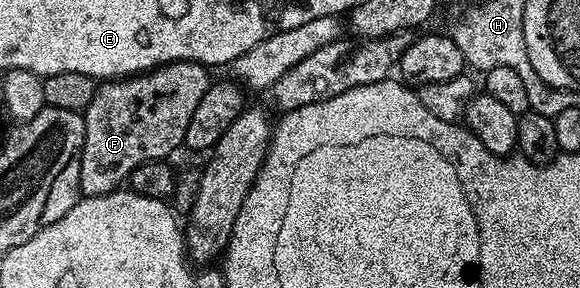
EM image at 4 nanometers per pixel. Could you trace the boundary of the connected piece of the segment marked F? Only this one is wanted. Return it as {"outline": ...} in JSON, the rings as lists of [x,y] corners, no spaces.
{"outline":[[[175,61],[169,65],[159,65],[148,73],[138,73],[134,77],[108,79],[97,88],[94,99],[90,99],[84,115],[84,150],[80,152],[80,192],[85,197],[97,197],[115,193],[127,182],[128,176],[138,166],[148,161],[162,161],[171,158],[171,153],[184,144],[186,127],[202,95],[206,95],[210,78],[209,70],[193,61]]]}

